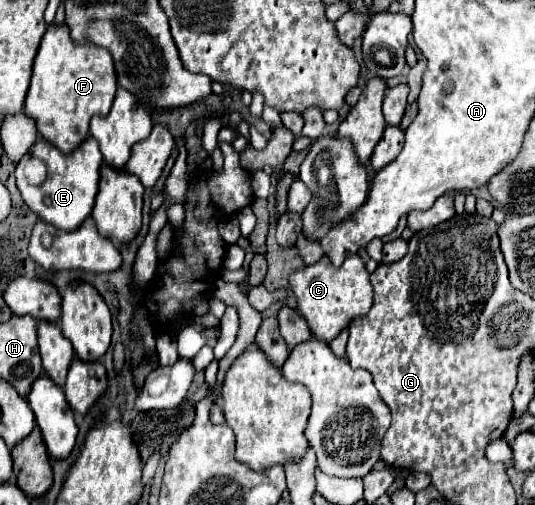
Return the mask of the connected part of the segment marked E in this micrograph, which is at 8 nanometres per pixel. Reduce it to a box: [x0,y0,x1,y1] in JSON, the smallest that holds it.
[17,137,103,231]

